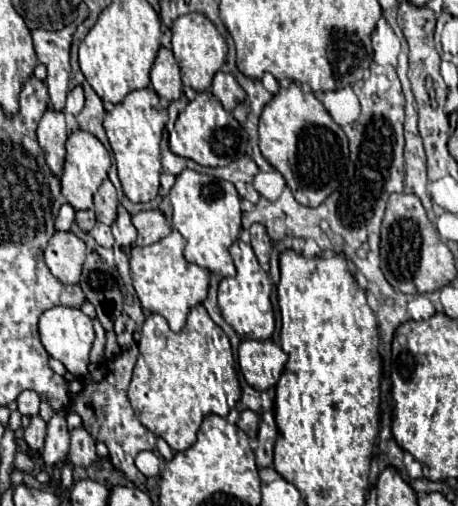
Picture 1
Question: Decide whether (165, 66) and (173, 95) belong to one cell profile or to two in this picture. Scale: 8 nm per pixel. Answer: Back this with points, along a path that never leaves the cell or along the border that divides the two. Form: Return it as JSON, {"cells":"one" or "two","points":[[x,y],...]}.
{"cells":"one","points":[[175,80]]}

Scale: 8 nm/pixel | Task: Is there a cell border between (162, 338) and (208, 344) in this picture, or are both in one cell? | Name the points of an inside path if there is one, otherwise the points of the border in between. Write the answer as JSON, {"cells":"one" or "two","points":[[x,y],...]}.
{"cells":"one","points":[[172,336],[202,349]]}

